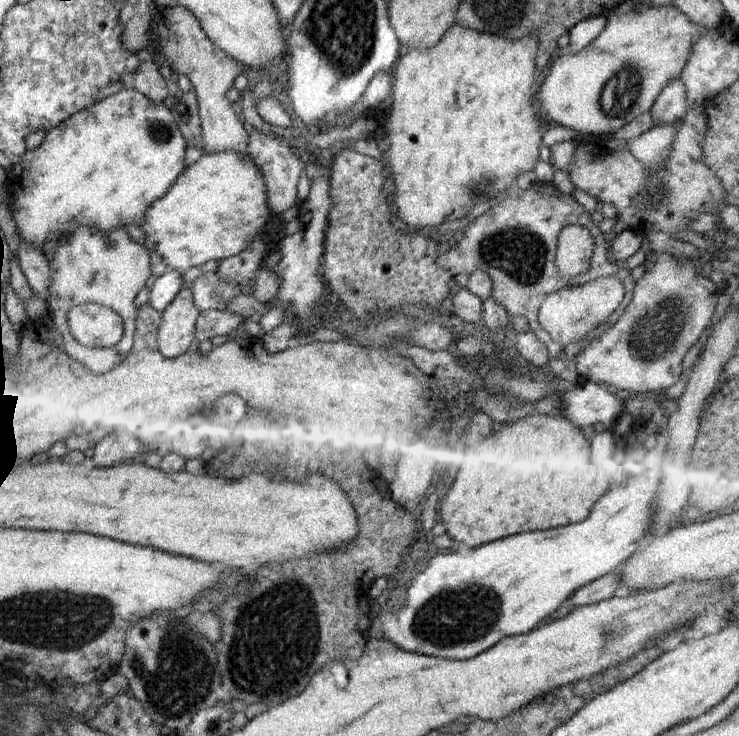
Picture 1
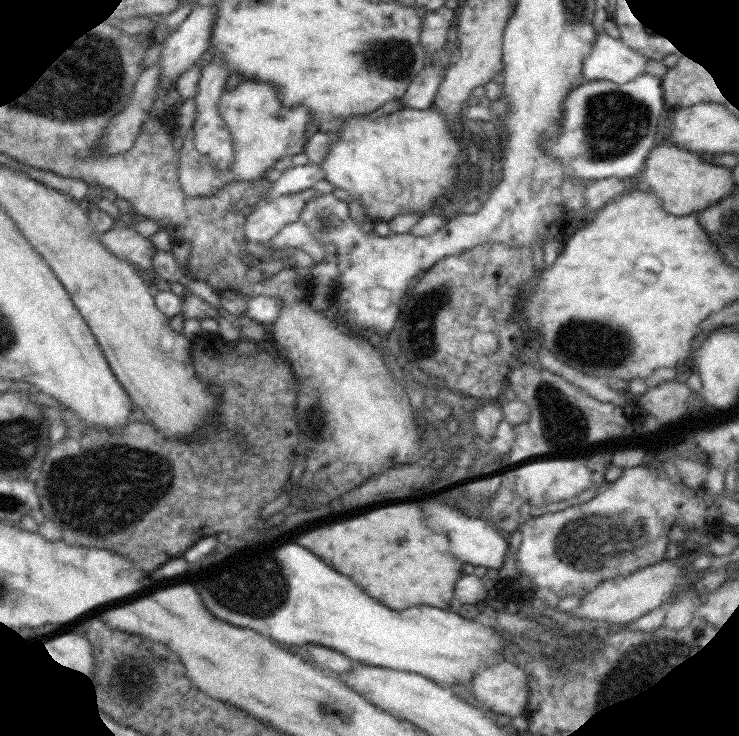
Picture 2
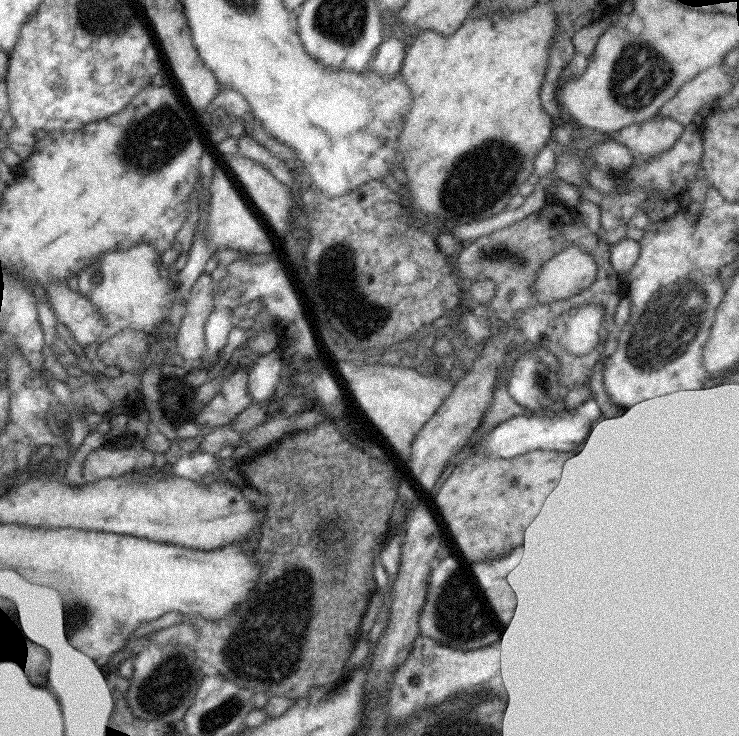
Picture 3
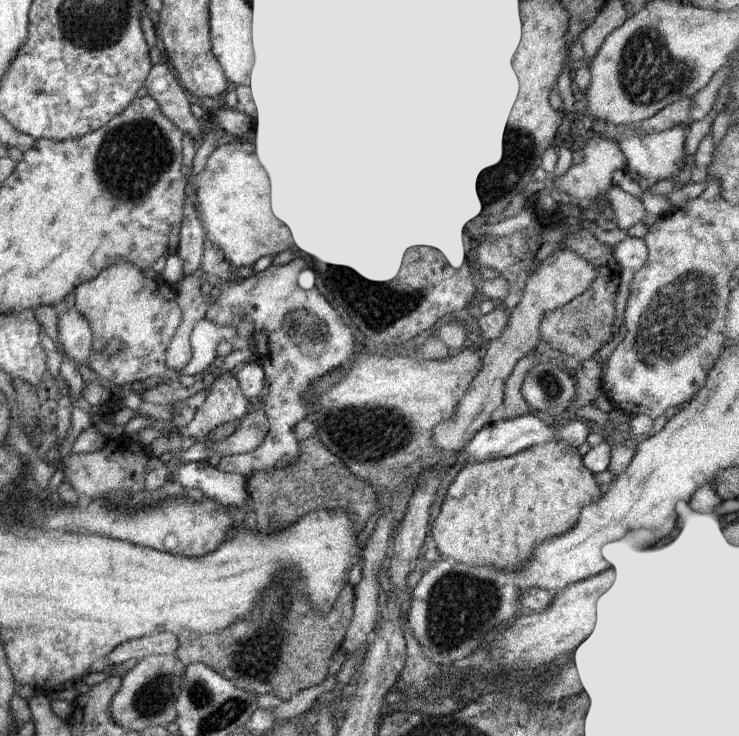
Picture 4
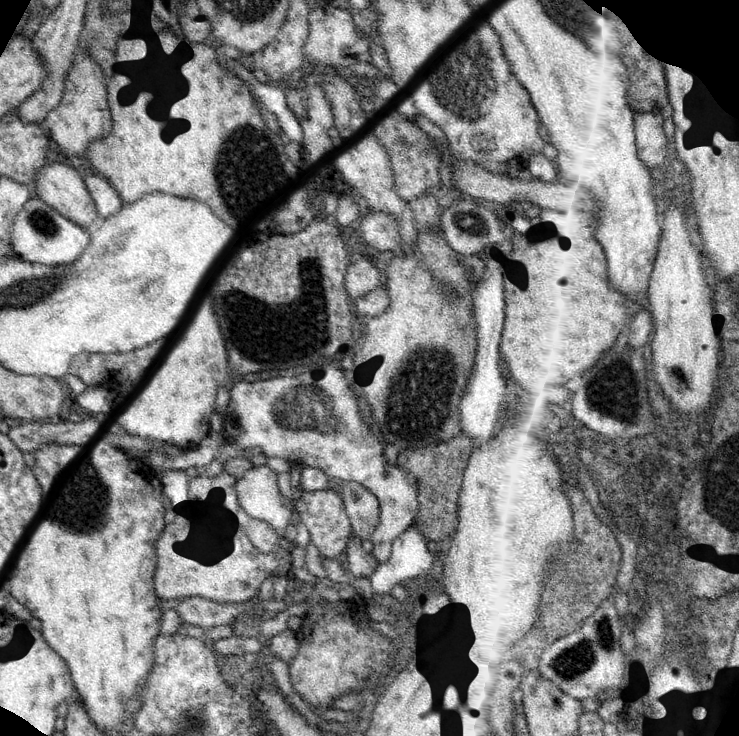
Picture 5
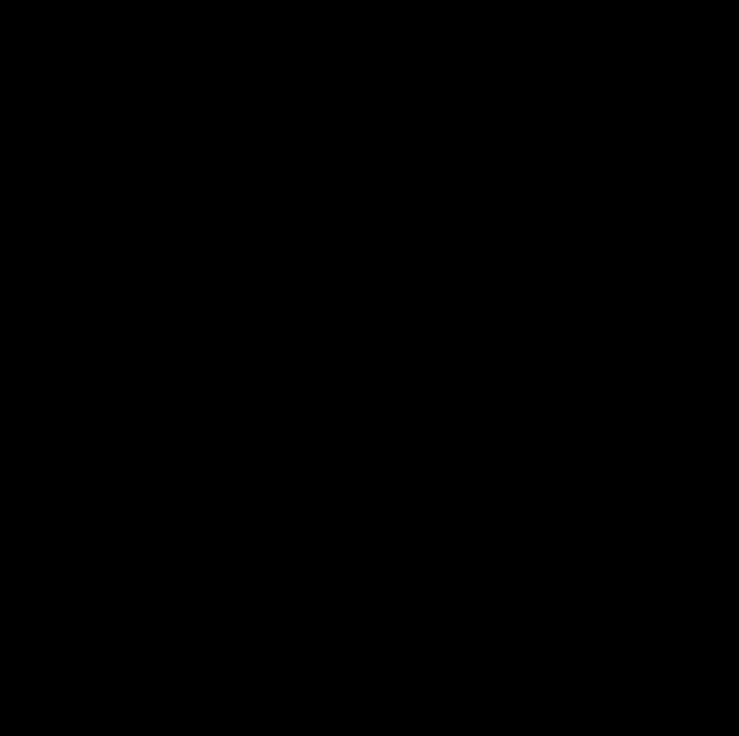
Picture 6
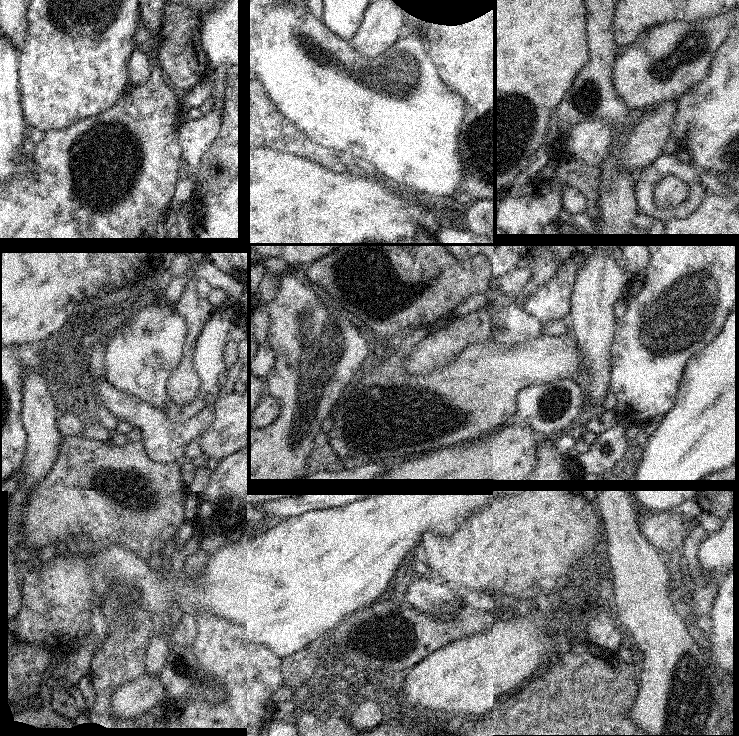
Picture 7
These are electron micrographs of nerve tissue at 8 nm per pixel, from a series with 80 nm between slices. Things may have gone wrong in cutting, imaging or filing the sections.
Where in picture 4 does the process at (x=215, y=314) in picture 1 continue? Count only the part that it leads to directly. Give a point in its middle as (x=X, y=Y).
(x=206, y=337)

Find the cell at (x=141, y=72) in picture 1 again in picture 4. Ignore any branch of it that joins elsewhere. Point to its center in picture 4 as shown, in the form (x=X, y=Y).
(x=172, y=98)

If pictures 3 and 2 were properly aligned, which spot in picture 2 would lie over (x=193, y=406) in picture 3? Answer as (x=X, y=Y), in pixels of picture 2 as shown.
(x=215, y=273)

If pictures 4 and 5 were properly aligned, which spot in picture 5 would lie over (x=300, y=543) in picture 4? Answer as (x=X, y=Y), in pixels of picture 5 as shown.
(x=488, y=518)

